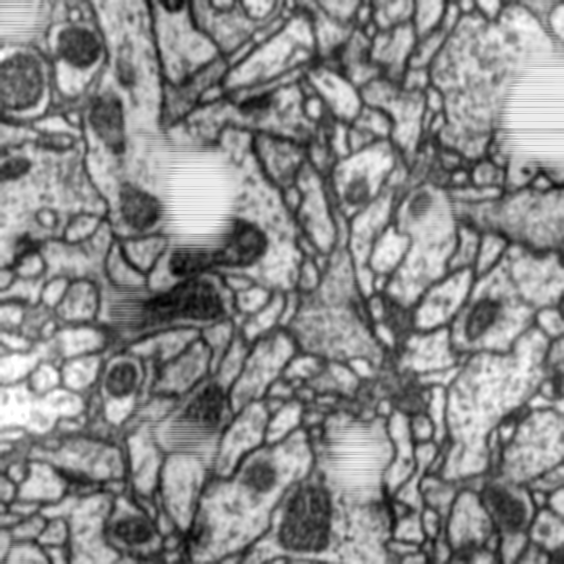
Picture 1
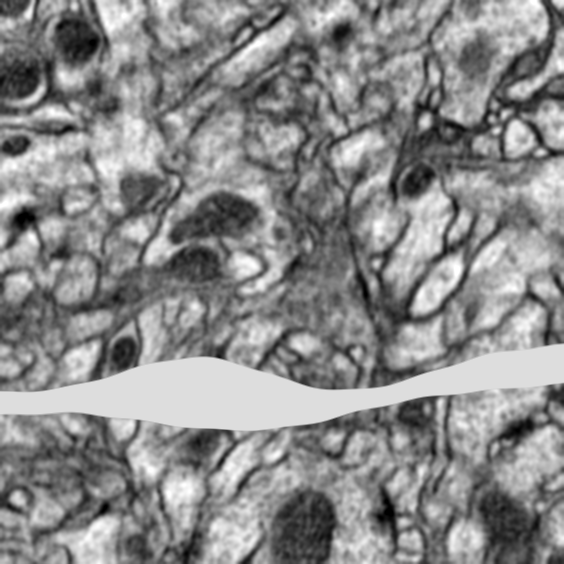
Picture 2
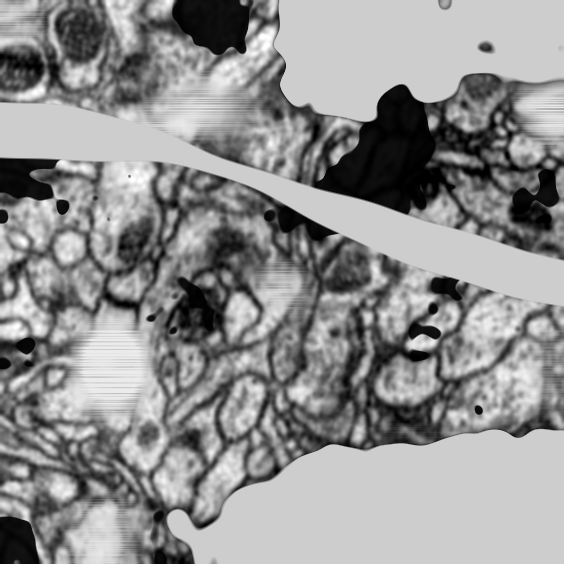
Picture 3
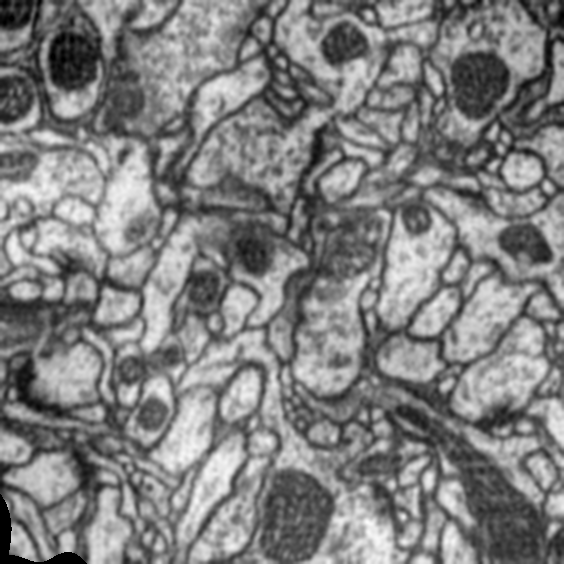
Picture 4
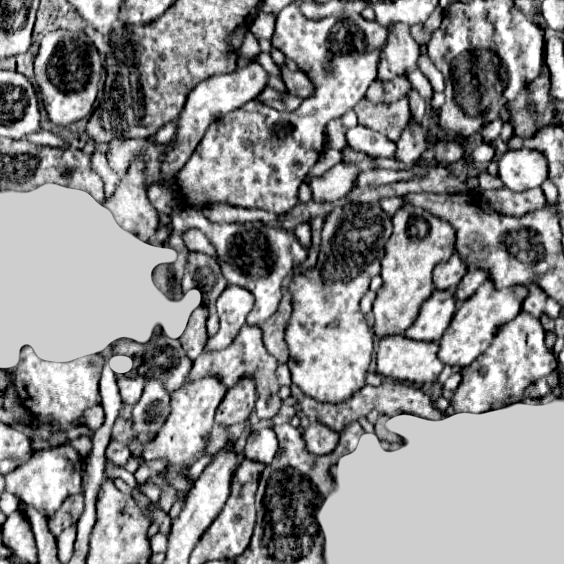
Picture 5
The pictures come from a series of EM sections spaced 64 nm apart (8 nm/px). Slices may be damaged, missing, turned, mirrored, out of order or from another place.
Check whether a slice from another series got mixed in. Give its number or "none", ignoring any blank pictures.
none

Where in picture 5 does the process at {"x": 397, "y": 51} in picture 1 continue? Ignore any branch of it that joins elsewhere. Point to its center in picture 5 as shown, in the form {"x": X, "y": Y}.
{"x": 414, "y": 8}

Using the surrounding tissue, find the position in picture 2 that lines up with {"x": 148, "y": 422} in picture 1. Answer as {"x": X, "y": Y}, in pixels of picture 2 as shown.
{"x": 150, "y": 445}

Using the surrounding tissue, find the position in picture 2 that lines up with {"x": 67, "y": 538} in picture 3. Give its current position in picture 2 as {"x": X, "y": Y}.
{"x": 72, "y": 552}

